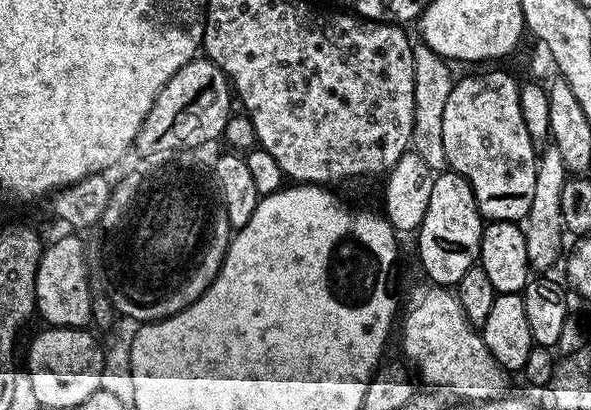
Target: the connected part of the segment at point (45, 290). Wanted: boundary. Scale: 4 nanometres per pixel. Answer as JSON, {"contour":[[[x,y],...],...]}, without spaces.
{"contour":[[[80,235],[61,236],[54,244],[50,243],[41,256],[39,270],[35,278],[35,298],[37,299],[36,315],[42,316],[46,325],[55,328],[85,328],[90,323],[91,294],[88,292],[88,266],[85,262],[86,245]]]}

